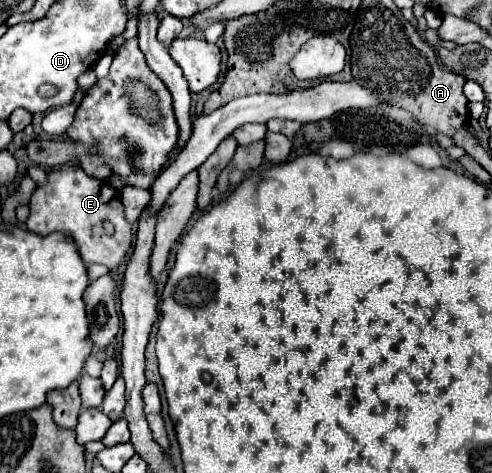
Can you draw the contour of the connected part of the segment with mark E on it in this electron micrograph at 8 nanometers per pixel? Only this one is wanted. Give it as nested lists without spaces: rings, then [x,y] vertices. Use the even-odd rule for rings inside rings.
[[[77,166],[51,170],[49,182],[45,186],[39,186],[31,194],[29,210],[31,214],[25,226],[31,232],[39,236],[61,232],[73,238],[85,264],[95,262],[95,264],[105,264],[109,270],[115,270],[129,258],[133,246],[133,234],[129,222],[123,218],[123,206],[119,194],[109,184],[87,176]],[[103,222],[111,222],[113,234],[105,234]]]

